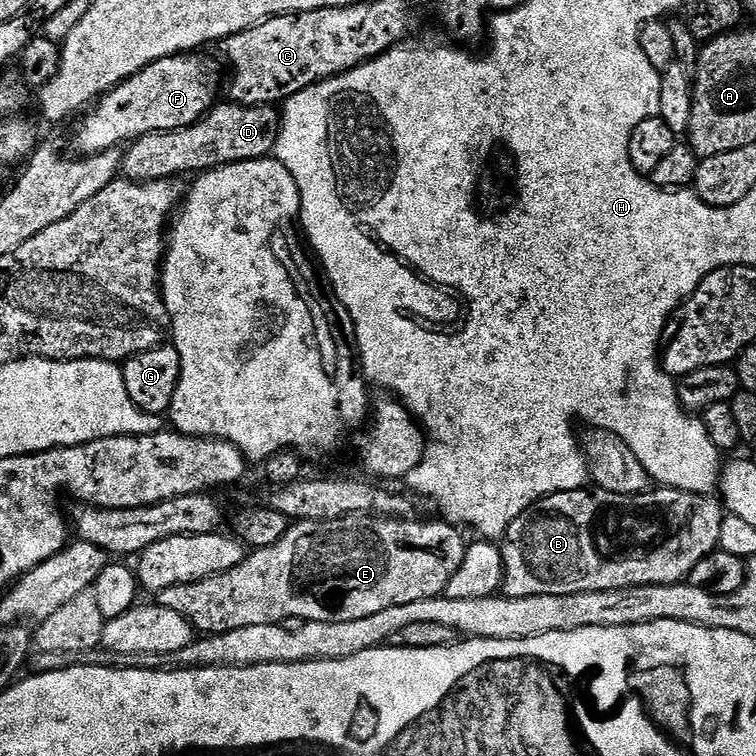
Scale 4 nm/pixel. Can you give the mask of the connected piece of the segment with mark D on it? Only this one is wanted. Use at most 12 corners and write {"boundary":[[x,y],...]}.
{"boundary":[[217,103],[189,128],[149,132],[129,180],[171,180],[273,155],[281,113]]}

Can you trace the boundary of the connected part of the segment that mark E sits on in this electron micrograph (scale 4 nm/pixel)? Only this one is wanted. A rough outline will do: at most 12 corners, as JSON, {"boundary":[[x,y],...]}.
{"boundary":[[443,519],[297,520],[158,594],[200,634],[443,596]]}

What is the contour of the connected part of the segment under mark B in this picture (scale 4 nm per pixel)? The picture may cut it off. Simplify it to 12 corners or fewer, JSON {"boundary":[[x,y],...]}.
{"boundary":[[588,486],[504,532],[503,595],[687,581],[715,495]]}

